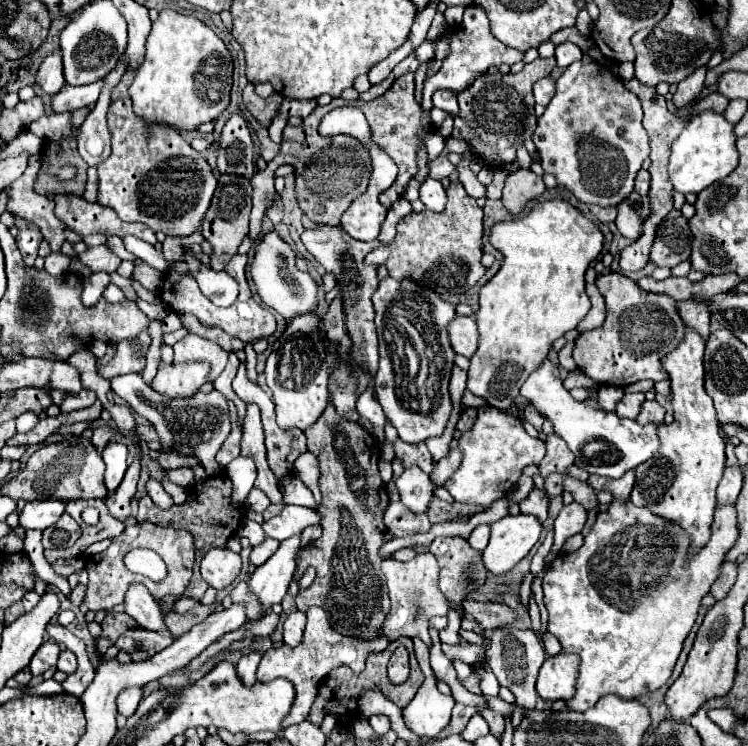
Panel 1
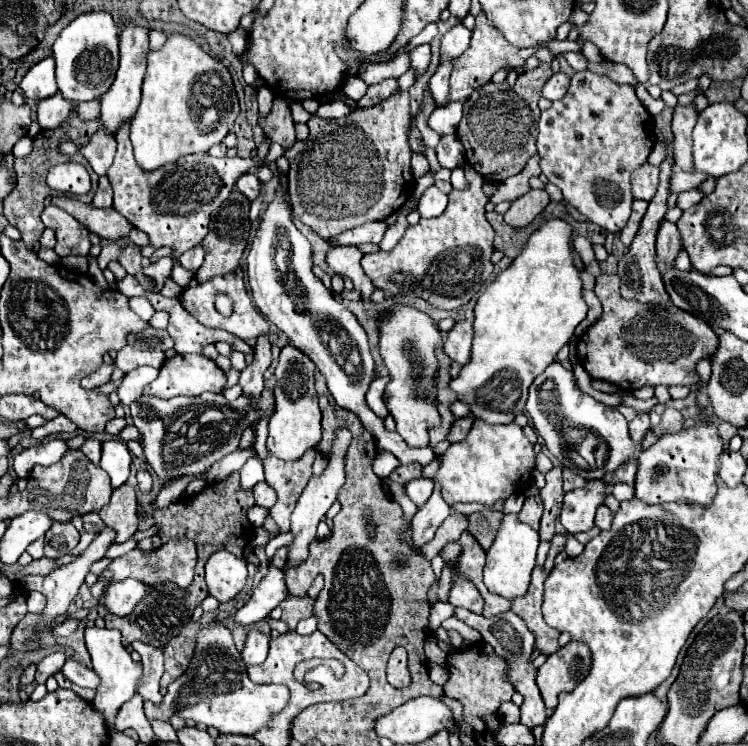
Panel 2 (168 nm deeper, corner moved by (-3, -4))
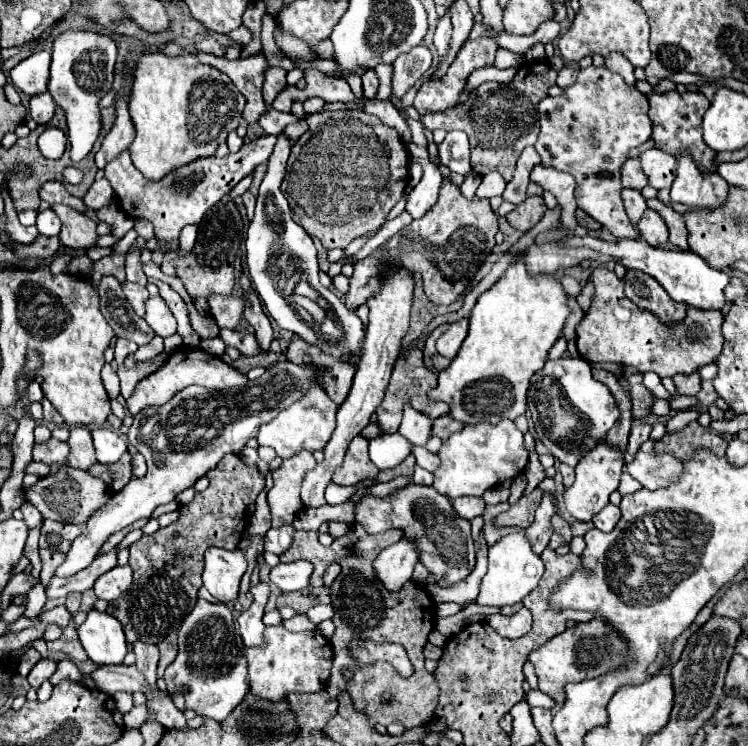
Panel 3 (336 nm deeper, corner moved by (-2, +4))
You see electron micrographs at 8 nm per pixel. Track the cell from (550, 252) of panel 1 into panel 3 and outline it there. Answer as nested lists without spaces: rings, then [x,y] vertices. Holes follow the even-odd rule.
[[[525,260],[513,262],[503,274],[503,278],[499,278],[487,292],[477,298],[477,304],[471,310],[469,334],[459,354],[445,370],[439,372],[439,382],[429,392],[429,398],[447,402],[451,406],[449,414],[463,424],[499,422],[503,418],[515,420],[525,412],[525,396],[531,376],[543,368],[547,354],[551,346],[559,340],[569,314],[569,296],[563,290],[559,276],[531,276],[525,268]]]

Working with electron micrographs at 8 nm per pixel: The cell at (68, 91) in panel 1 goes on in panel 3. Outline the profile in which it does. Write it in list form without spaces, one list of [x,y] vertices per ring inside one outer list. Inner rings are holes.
[[[49,92],[37,94],[29,102],[29,112],[37,124],[47,124],[55,114],[55,100],[51,100]]]

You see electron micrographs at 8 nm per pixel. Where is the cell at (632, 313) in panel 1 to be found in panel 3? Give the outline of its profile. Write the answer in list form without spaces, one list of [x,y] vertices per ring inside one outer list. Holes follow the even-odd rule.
[[[599,266],[591,272],[591,280],[595,284],[595,298],[577,326],[577,350],[583,360],[589,364],[615,362],[621,366],[631,366],[639,372],[655,372],[661,378],[675,374],[689,374],[697,368],[715,362],[723,350],[723,314],[717,310],[699,310],[687,308],[687,316],[667,326],[659,322],[649,310],[641,310],[623,294],[623,282],[615,276],[615,272]]]

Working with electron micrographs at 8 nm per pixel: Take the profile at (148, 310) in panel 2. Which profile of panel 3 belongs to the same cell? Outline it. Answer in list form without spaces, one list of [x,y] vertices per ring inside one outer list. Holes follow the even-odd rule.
[[[151,296],[145,304],[145,310],[145,320],[155,330],[155,334],[167,338],[177,332],[177,322],[161,296]]]

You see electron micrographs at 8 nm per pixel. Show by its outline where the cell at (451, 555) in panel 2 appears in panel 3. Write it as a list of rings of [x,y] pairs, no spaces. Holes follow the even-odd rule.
[[[405,486],[387,498],[363,498],[355,510],[355,520],[365,526],[369,534],[379,534],[389,528],[401,528],[407,538],[419,544],[419,560],[435,576],[437,586],[449,588],[467,578],[475,568],[475,548],[471,538],[471,524],[455,514],[451,500],[431,486]]]

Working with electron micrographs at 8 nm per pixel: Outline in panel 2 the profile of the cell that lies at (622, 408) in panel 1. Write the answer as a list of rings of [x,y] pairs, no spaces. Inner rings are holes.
[[[640,414],[638,418],[634,418],[630,422],[630,438],[636,444],[640,444],[640,440],[646,436],[648,430],[650,430],[650,418],[648,418],[648,414]]]

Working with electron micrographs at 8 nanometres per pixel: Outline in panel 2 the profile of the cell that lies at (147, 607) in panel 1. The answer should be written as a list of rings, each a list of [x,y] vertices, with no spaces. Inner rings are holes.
[[[126,578],[126,580],[110,584],[98,602],[116,616],[128,616],[132,612],[132,608],[144,596],[146,596],[146,586],[140,580]]]

